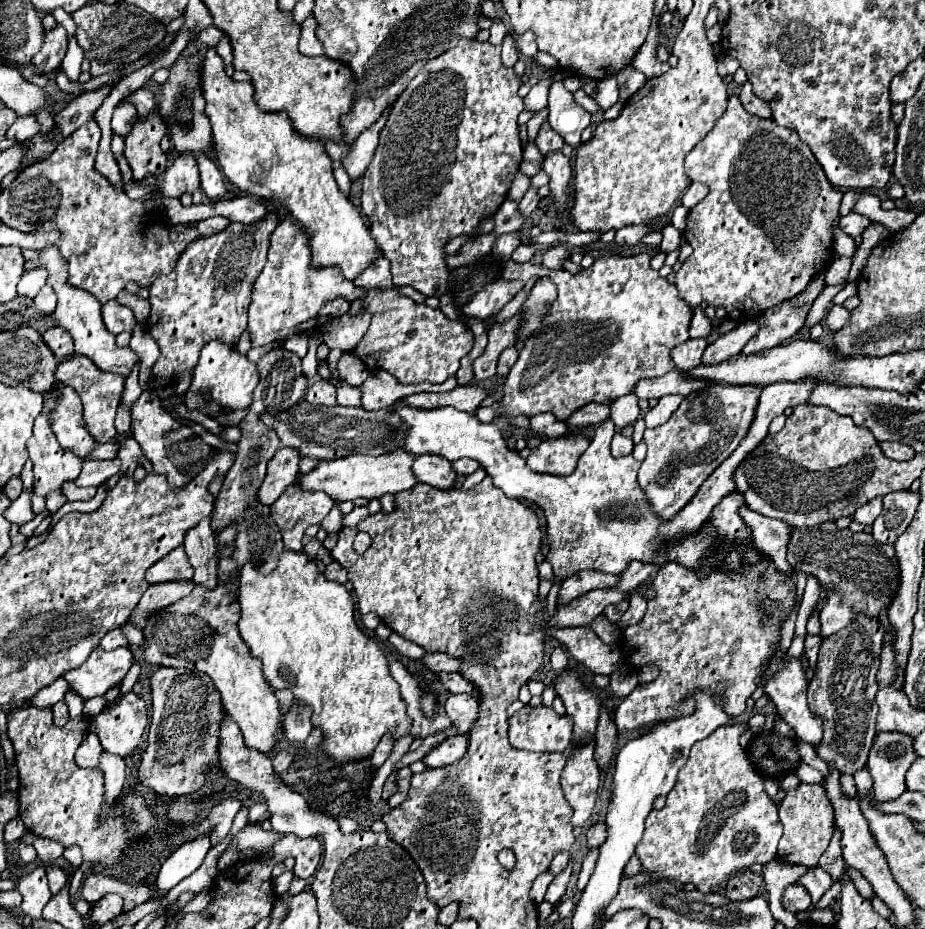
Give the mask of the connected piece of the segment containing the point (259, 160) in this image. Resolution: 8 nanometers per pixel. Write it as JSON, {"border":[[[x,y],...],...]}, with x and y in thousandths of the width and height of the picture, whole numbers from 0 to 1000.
{"border":[[[218,51],[218,59],[223,124],[229,135],[231,165],[246,195],[272,212],[290,219],[296,216],[314,227],[335,255],[335,287],[365,287],[372,298],[387,298],[398,285],[413,277],[413,270],[400,255],[387,225],[365,206],[359,173],[350,156],[316,145],[311,124],[281,119],[272,107],[272,89],[246,83],[234,53]]]}

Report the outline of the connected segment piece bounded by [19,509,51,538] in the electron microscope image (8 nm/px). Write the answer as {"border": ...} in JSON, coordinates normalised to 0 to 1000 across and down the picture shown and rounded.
{"border":[[[50,548],[42,554],[40,554],[35,561],[27,563],[26,565],[22,566],[21,573],[27,576],[29,579],[36,577],[38,569],[42,566],[48,558],[55,554],[55,552]]]}

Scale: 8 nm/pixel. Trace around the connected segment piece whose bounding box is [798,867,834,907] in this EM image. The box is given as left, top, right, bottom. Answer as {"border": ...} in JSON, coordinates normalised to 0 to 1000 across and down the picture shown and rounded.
{"border":[[[884,933],[884,935],[876,938],[876,940],[871,940],[863,950],[869,953],[869,955],[874,957],[874,961],[876,961],[878,968],[876,976],[878,976],[879,974],[882,974],[882,970],[902,953],[902,946]]]}

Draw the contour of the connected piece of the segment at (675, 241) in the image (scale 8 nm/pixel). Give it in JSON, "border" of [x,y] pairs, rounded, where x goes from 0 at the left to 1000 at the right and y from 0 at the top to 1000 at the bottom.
{"border":[[[722,242],[722,244],[718,244],[716,251],[718,251],[718,257],[716,257],[716,262],[714,262],[714,268],[716,268],[718,272],[731,270],[731,268],[735,266],[735,262],[737,262],[737,255],[735,255],[733,247],[726,244],[726,242]]]}

